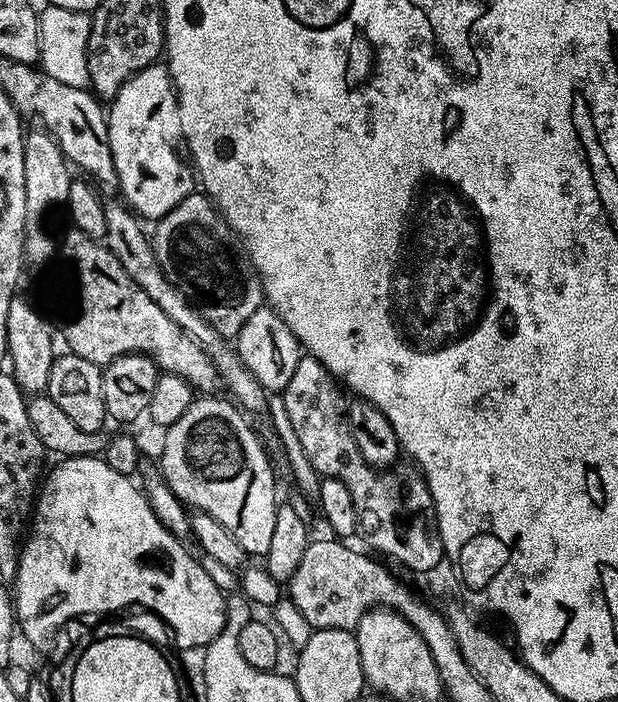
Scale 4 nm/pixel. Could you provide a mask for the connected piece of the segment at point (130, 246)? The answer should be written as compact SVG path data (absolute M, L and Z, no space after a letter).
M105 199L104 209L106 210L104 236L108 249L118 258L118 262L122 262L122 268L126 270L126 274L130 274L134 283L142 290L146 290L146 294L150 294L150 302L155 302L162 309L162 314L166 314L166 318L178 322L178 326L182 326L182 330L190 334L190 338L194 338L194 342L198 342L202 350L206 350L206 354L214 362L219 381L223 387L224 384L228 387L231 399L245 413L263 413L268 407L268 396L263 386L250 374L250 370L246 370L246 366L240 361L240 355L226 337L218 334L218 330L214 330L214 326L201 314L200 309L168 281L158 262L156 251L152 248L149 233L147 231L144 233L143 226L145 225L141 223L136 213L119 199L117 201Z

